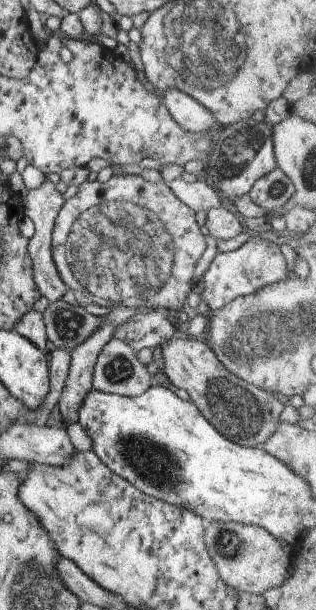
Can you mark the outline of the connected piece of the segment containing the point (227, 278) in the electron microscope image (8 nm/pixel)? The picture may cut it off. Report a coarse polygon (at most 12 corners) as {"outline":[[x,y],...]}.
{"outline":[[256,233],[202,275],[210,312],[287,279],[279,242]]}

